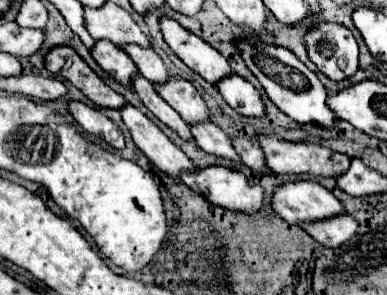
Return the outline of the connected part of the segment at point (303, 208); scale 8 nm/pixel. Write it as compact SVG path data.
M297 180L277 186L271 206L289 224L317 222L345 214L343 204L327 188L313 180Z

